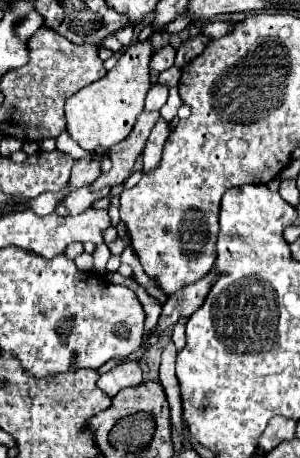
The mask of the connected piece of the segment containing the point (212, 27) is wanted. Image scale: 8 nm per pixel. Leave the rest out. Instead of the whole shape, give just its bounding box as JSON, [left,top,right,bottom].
[201,20,237,38]

